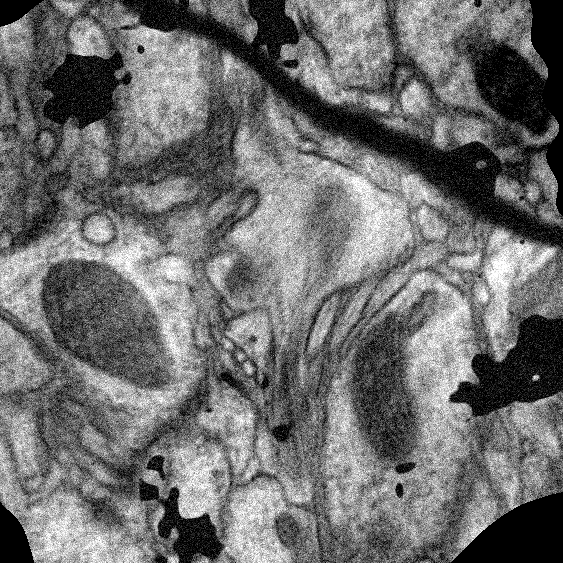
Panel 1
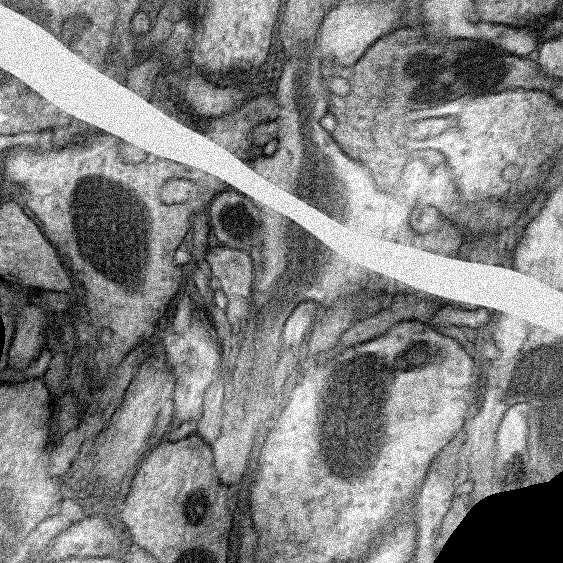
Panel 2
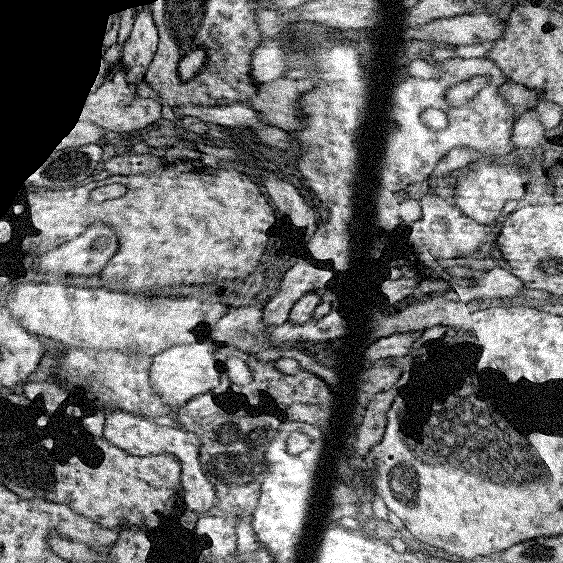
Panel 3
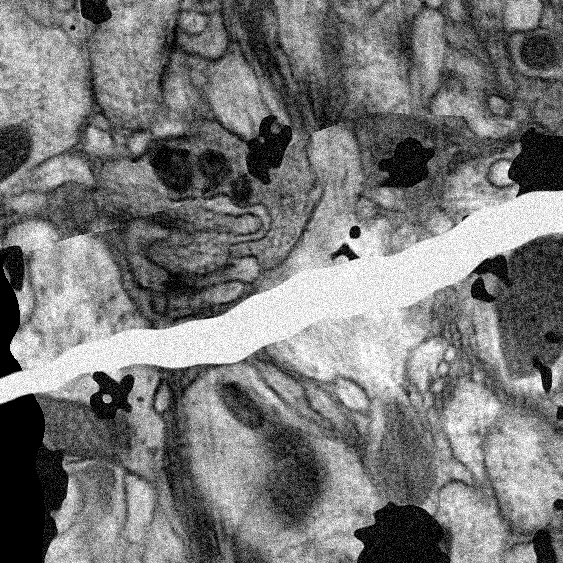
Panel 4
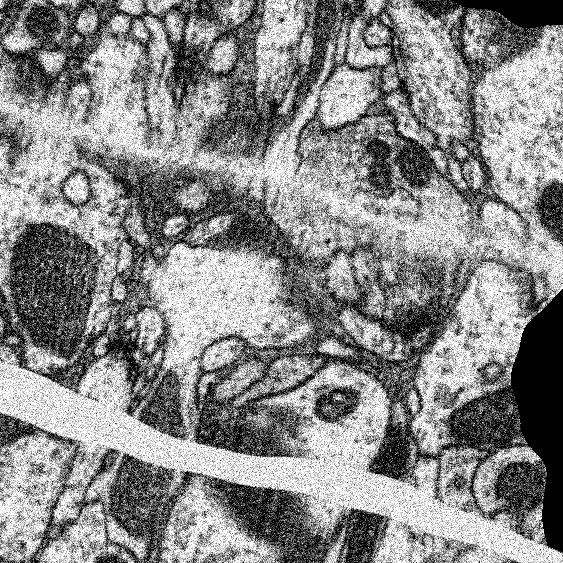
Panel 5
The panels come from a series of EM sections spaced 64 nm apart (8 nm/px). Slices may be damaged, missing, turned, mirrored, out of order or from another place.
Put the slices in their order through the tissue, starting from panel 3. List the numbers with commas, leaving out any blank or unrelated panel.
3, 2, 1, 4, 5

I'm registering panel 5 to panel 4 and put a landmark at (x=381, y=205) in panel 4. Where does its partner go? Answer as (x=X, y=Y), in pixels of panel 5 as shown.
(x=184, y=230)

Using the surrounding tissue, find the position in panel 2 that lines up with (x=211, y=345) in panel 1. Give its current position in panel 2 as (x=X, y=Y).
(x=189, y=262)

